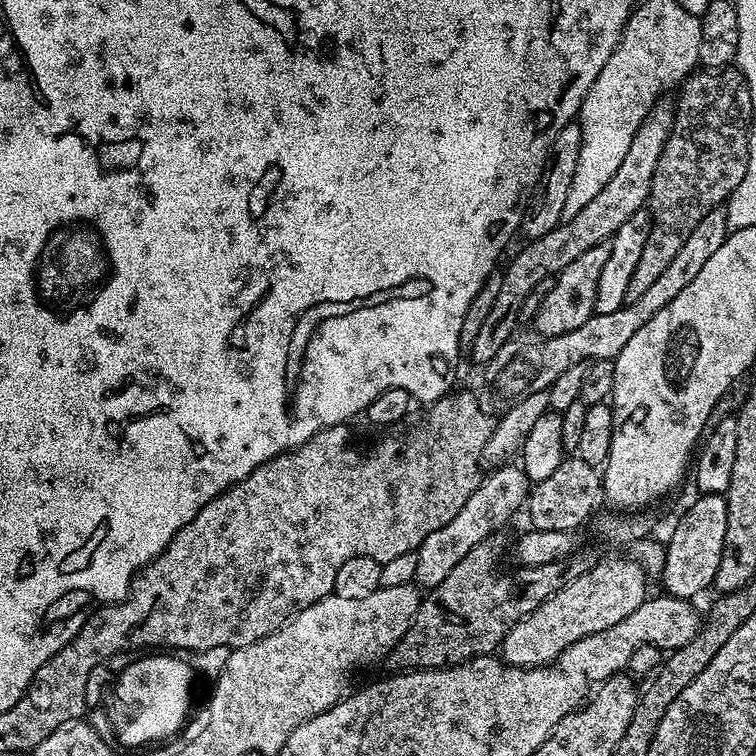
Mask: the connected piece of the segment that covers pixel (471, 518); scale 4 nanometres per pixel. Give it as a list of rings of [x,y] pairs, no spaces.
[[[509,462],[493,467],[489,471],[492,473],[489,476],[487,473],[480,485],[472,491],[470,498],[466,498],[466,506],[462,506],[462,510],[458,510],[458,514],[454,514],[454,518],[450,518],[446,526],[434,530],[434,534],[430,534],[430,538],[426,538],[426,542],[422,542],[422,546],[416,549],[418,570],[415,583],[421,589],[438,586],[438,582],[442,582],[442,578],[446,578],[446,574],[450,574],[450,570],[454,570],[454,566],[458,566],[458,562],[462,562],[462,558],[466,558],[466,554],[470,554],[470,550],[478,546],[478,542],[482,542],[487,536],[497,535],[501,531],[500,527],[519,508],[521,511],[527,505],[530,481],[523,467],[516,465],[515,468],[514,465],[515,463]]]

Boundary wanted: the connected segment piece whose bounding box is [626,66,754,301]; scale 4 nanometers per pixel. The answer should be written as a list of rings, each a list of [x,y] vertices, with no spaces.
[[[732,66],[723,70],[696,70],[679,85],[678,91],[680,97],[674,100],[676,117],[670,138],[666,138],[662,146],[662,156],[658,158],[658,166],[654,170],[654,182],[650,186],[646,205],[646,210],[652,215],[650,238],[646,238],[642,258],[638,258],[630,286],[626,286],[626,301],[640,297],[661,276],[662,270],[674,262],[674,254],[682,250],[682,242],[690,238],[690,230],[694,230],[694,226],[698,226],[710,210],[721,207],[738,182],[742,182],[742,174],[746,174],[748,131],[754,113],[750,110],[750,90],[746,90],[740,71]]]

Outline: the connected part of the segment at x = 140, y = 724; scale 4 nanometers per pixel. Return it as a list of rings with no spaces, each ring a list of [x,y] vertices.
[[[148,654],[146,658],[140,658],[130,663],[120,674],[114,694],[112,696],[112,712],[114,714],[114,728],[120,732],[121,742],[132,748],[146,744],[156,744],[174,735],[182,729],[189,717],[190,690],[194,674],[191,666],[172,654]]]

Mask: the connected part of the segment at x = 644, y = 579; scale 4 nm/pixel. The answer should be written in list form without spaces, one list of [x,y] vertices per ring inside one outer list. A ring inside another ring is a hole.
[[[631,558],[625,560],[604,560],[593,563],[574,582],[562,586],[558,594],[546,598],[538,610],[526,614],[506,634],[502,645],[502,659],[505,664],[519,668],[542,668],[557,660],[574,642],[598,630],[610,630],[638,606],[649,595],[649,577],[644,575],[644,566]]]

